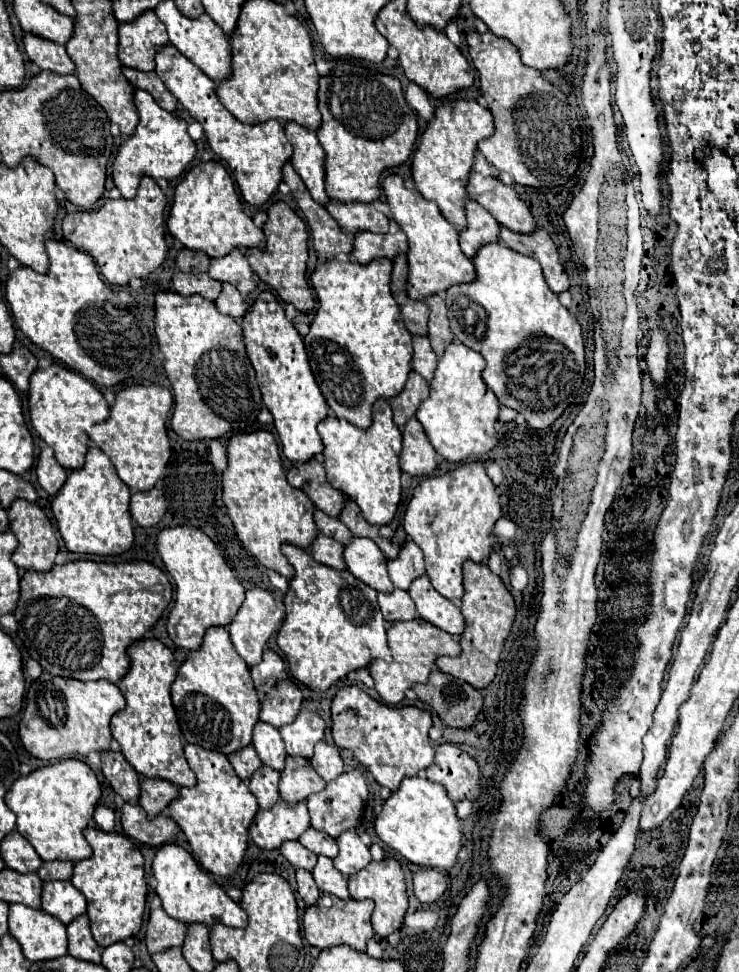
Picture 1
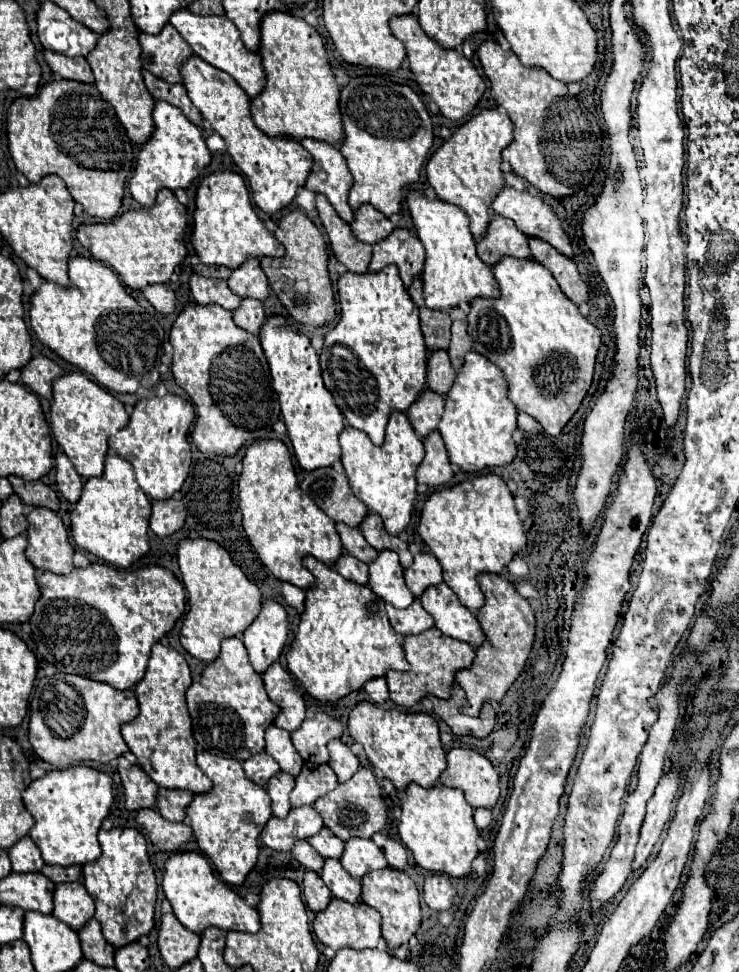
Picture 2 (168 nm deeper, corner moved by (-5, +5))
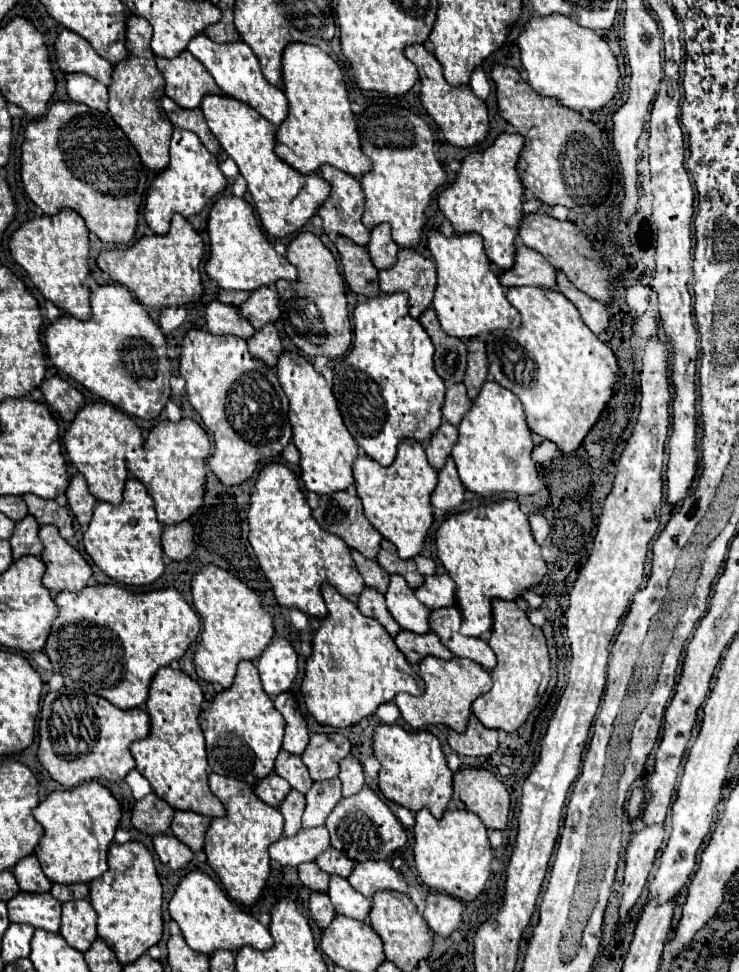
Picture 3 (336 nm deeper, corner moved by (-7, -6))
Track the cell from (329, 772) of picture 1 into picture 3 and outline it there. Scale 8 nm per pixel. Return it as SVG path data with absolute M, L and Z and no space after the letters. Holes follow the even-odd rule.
M351 755L345 757L341 761L339 779L343 783L343 797L349 797L349 795L359 793L363 789L363 785L365 785L365 775L363 775L361 763L355 757L351 757Z

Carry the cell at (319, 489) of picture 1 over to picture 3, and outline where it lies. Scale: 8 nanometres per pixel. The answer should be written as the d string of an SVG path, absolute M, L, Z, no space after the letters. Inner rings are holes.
M339 491L339 493L331 493L331 495L321 495L319 507L313 511L313 517L319 523L319 527L323 527L323 531L339 535L351 549L359 551L363 557L377 559L379 545L381 545L383 537L379 535L379 531L375 531L375 527L371 527L369 519L363 513L363 503L359 503L359 497L353 491Z

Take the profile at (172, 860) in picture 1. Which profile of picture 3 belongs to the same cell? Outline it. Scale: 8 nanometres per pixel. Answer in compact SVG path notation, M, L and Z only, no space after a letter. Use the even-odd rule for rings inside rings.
M193 871L181 879L169 903L169 913L171 919L179 925L187 945L197 953L213 955L219 949L237 953L245 945L261 951L273 947L273 937L269 929L263 927L255 917L247 915L207 873L201 871Z

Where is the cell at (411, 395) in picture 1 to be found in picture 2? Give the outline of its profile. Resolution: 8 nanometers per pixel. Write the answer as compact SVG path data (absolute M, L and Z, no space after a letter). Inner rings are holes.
M425 388L425 392L413 402L413 406L409 406L407 410L407 418L413 426L413 430L425 438L429 432L433 432L439 424L441 418L441 410L443 410L443 398L437 396L437 392Z

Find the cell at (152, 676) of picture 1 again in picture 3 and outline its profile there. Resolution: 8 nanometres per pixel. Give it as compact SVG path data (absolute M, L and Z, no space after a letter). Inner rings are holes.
M163 667L151 683L147 713L151 717L151 733L131 745L137 771L147 777L153 791L167 801L175 811L195 811L207 817L223 817L225 807L211 793L207 781L207 753L205 737L199 727L199 713L203 709L203 691L197 681L179 669Z

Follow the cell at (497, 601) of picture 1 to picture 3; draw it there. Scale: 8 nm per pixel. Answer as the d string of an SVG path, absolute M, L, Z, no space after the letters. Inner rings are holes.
M493 601L493 631L489 635L489 645L495 645L497 667L491 671L493 689L473 701L473 715L487 729L503 729L505 733L515 733L529 717L529 713L539 705L549 679L549 651L545 635L539 627L531 625L527 613L517 607L515 601Z

